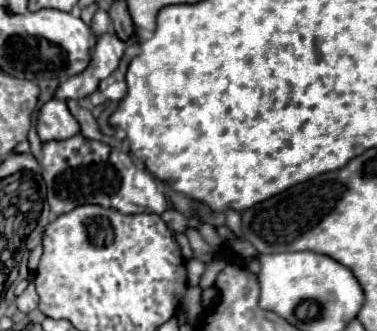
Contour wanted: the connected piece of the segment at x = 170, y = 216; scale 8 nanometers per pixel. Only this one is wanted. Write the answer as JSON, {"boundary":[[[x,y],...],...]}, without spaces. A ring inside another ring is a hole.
{"boundary":[[[173,208],[162,213],[160,217],[166,223],[168,228],[173,231],[185,233],[186,229],[188,229],[185,216]]]}

